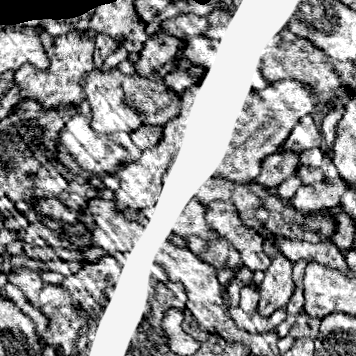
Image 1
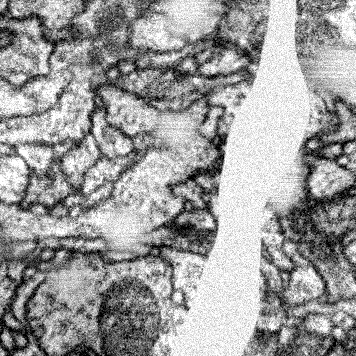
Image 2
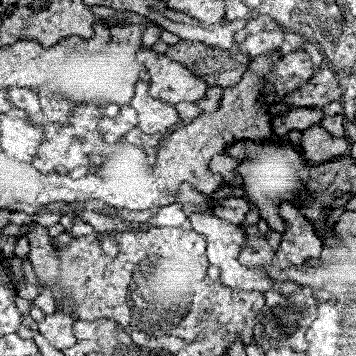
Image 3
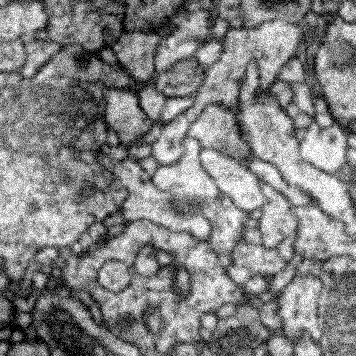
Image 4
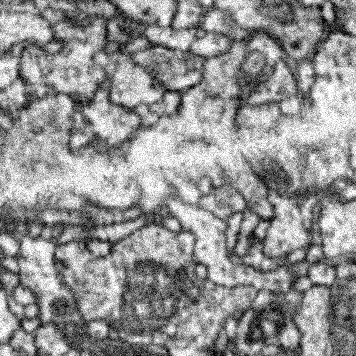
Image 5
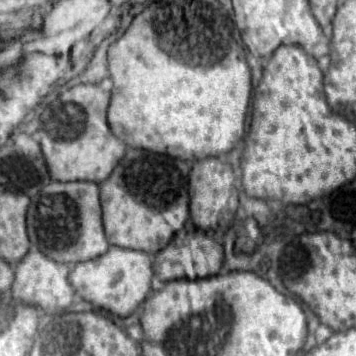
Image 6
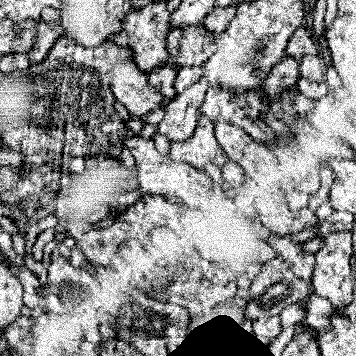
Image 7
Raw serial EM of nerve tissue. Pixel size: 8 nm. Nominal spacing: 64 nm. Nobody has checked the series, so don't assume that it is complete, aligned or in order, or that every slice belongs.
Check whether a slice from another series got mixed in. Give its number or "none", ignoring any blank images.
6

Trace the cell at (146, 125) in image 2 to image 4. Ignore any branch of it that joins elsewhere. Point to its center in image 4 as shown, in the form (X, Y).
(136, 51)

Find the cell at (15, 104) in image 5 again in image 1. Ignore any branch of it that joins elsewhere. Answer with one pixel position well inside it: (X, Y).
(1, 109)

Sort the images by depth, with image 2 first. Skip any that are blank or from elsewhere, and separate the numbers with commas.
2, 3, 5, 1, 7, 4

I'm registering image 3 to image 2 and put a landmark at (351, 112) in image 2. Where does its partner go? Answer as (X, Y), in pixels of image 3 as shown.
(338, 78)

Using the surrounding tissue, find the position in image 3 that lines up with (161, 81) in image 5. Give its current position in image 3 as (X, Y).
(203, 78)

